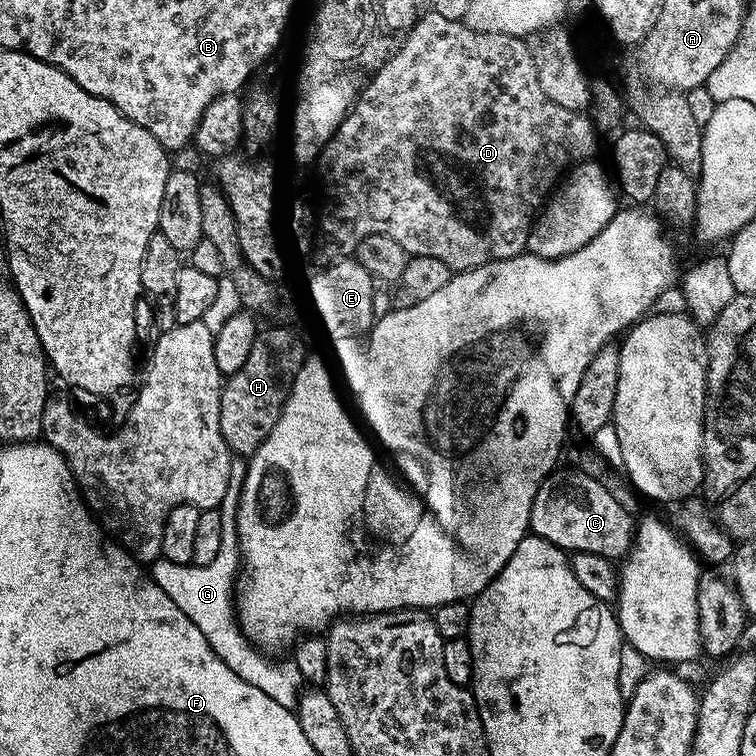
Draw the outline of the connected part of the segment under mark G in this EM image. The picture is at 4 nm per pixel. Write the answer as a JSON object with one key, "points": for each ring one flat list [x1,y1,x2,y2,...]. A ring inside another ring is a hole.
{"points":[[233,457,230,466,230,479,226,484,226,493,220,503,221,516,221,549,218,550,214,562,209,564,179,564,163,558,153,560,150,565,150,575,164,593,172,599,174,606,206,634,206,642,250,686,258,686,262,694,267,694,278,702,278,706,286,706,295,709,298,699,298,676,291,667,283,668,272,660,267,660,265,653,257,648,255,643,249,641,240,628,240,622,236,619,234,611,234,585,238,579,238,573,242,568,240,559,240,543,237,538,237,508,240,501,240,488,244,484,247,472,247,461,243,457]]}

